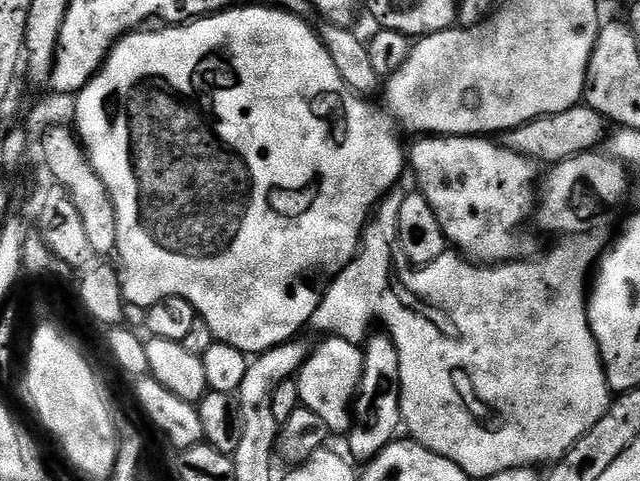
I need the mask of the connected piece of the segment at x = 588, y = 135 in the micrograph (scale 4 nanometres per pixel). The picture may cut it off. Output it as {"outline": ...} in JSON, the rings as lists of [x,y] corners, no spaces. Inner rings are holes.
{"outline":[[[576,106],[552,116],[542,116],[536,120],[530,120],[520,128],[512,128],[510,132],[506,133],[505,143],[514,152],[520,152],[540,165],[550,166],[582,152],[596,151],[602,145],[599,143],[602,140],[604,143],[608,136],[609,121],[604,116],[597,114],[597,110],[592,108]]]}

